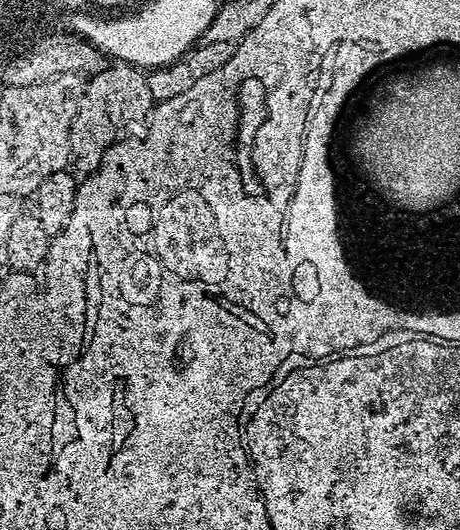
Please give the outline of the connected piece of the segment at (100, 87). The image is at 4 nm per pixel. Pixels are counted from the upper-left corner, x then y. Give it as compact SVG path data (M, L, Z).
M111 63L104 70L93 73L85 81L78 98L78 111L70 126L70 160L79 173L89 174L102 163L102 155L115 143L114 131L125 116L149 117L152 97L148 90L146 72L132 64Z

